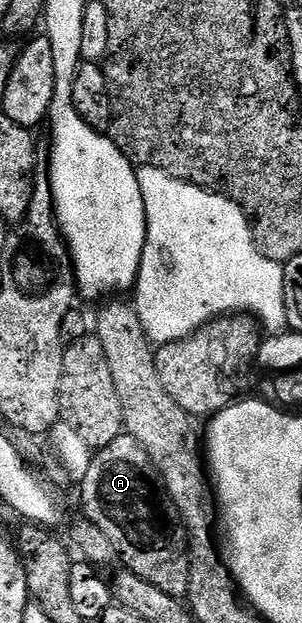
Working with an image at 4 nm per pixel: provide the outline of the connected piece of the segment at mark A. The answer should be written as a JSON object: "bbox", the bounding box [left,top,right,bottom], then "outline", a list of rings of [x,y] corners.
{"bbox":[81,434,191,600],"outline":[[[119,434],[113,444],[105,444],[105,448],[94,451],[81,489],[82,513],[105,532],[120,563],[141,576],[141,580],[161,588],[161,592],[169,592],[169,596],[180,600],[186,599],[191,575],[187,530],[171,503],[153,460],[149,460],[149,452],[145,452],[131,434]]]}

